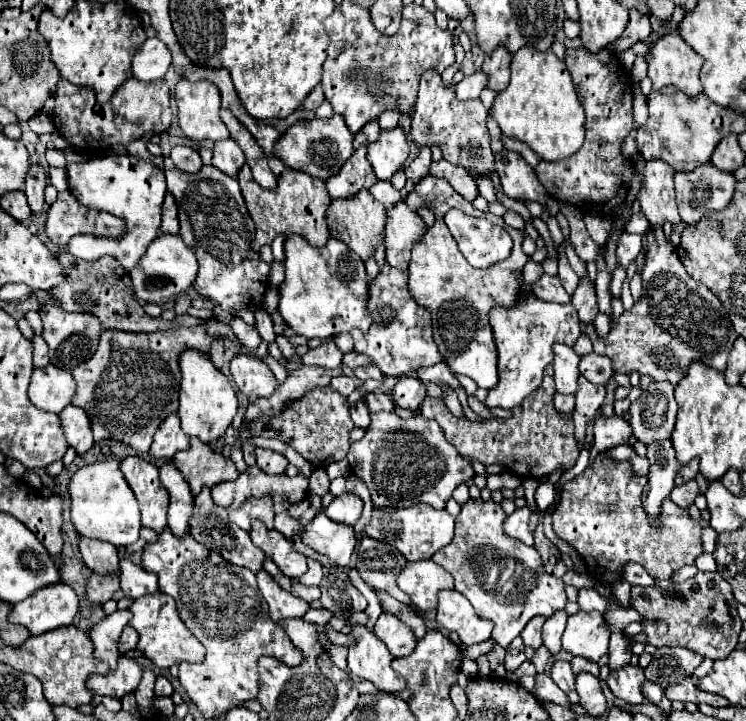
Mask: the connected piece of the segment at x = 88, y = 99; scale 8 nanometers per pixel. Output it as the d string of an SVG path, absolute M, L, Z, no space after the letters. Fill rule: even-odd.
M136 79L126 81L108 103L98 103L92 89L76 87L70 81L60 81L56 89L56 109L52 113L56 131L80 151L100 151L112 145L128 145L142 135L164 133L172 123L170 87L162 81L142 83Z

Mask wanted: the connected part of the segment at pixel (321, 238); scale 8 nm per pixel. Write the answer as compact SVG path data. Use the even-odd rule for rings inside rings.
M278 157L270 159L270 169L274 171L276 179L278 179L278 187L274 191L260 187L248 165L244 165L238 173L238 181L240 181L240 189L242 195L246 199L250 217L256 223L256 239L254 239L254 249L260 251L262 245L270 245L274 241L276 235L300 235L304 239L308 239L310 245L314 247L322 247L328 241L328 229L326 229L326 207L330 205L330 195L326 191L326 185L322 179L310 177L302 171L290 169L286 167Z

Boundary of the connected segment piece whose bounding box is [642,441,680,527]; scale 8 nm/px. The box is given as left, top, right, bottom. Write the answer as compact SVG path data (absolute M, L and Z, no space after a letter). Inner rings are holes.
M660 441L650 445L648 459L652 467L650 467L646 491L642 495L642 507L650 517L650 525L662 527L662 523L658 521L662 513L662 501L670 497L670 491L674 487L674 477L680 465L674 457L674 447L670 441Z

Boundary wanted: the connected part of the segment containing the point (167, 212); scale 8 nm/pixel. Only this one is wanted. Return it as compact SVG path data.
M166 193L164 207L162 207L162 233L178 233L178 207L172 193Z

